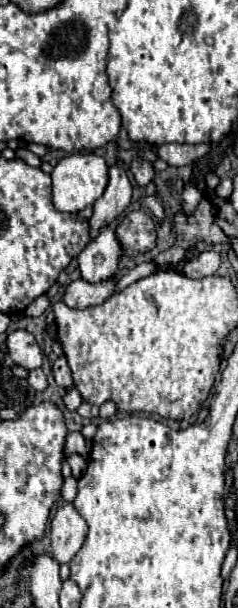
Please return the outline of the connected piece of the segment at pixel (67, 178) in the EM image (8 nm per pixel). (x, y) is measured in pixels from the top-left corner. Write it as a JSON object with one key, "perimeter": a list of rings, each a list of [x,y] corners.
{"perimeter":[[[73,153],[63,157],[53,173],[53,203],[59,211],[67,211],[67,213],[77,213],[81,209],[85,209],[87,205],[93,205],[105,191],[107,187],[107,163],[103,157],[95,155],[95,153]]]}

